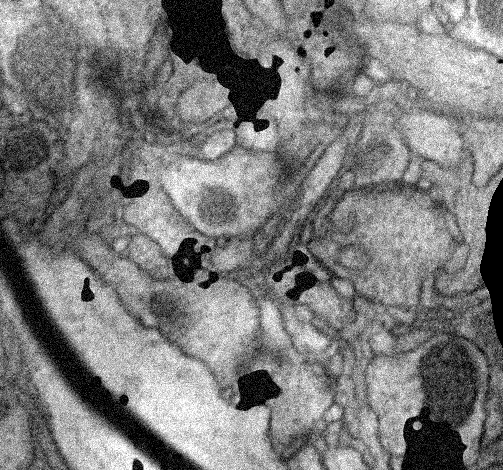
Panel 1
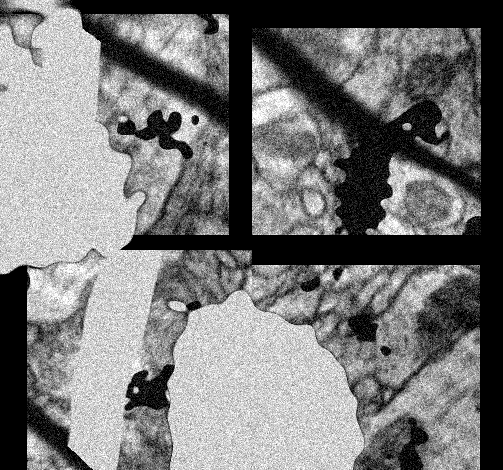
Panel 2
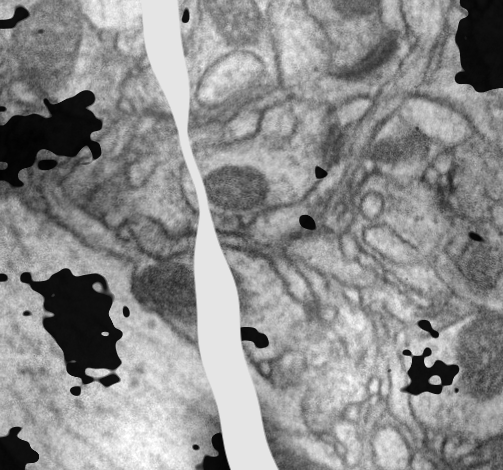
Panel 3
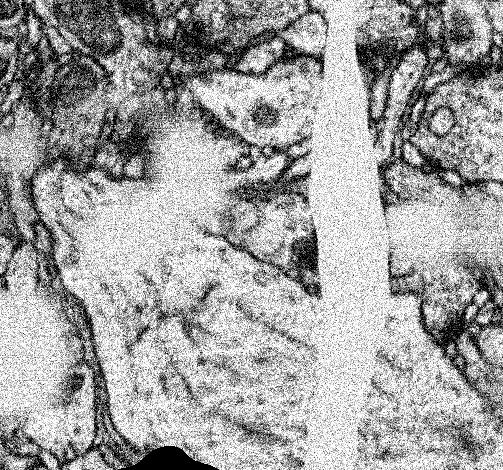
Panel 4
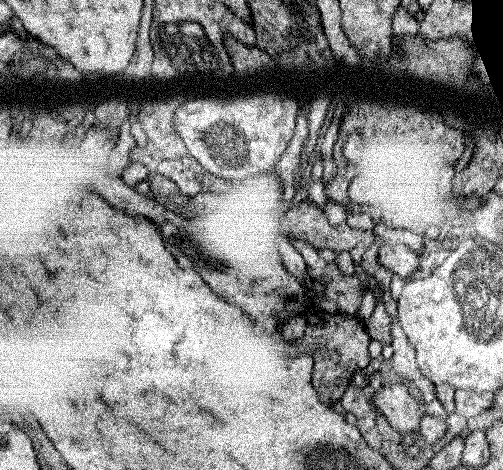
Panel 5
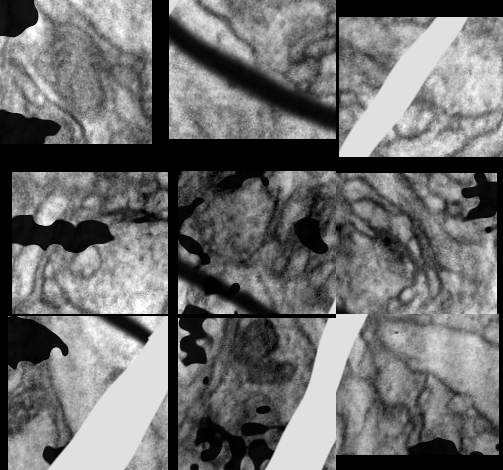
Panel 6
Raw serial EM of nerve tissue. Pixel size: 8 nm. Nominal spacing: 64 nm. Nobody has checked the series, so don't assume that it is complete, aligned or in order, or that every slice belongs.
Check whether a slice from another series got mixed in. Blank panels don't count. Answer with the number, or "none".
none

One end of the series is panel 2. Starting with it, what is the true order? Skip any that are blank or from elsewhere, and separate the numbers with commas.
2, 3, 5, 1, 4, 6

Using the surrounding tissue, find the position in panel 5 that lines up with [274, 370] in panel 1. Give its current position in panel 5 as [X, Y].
[308, 317]

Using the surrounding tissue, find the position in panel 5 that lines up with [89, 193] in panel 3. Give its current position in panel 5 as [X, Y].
[107, 153]

